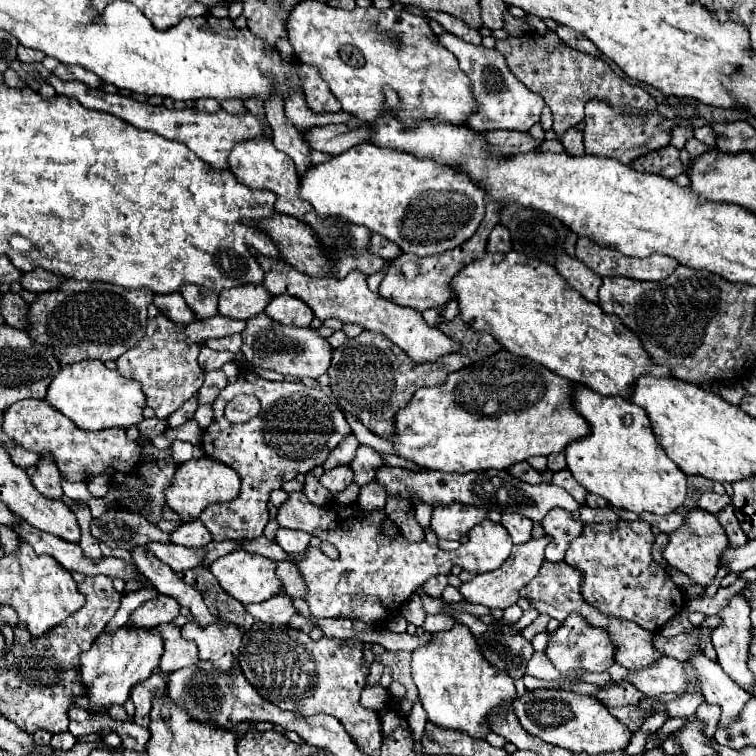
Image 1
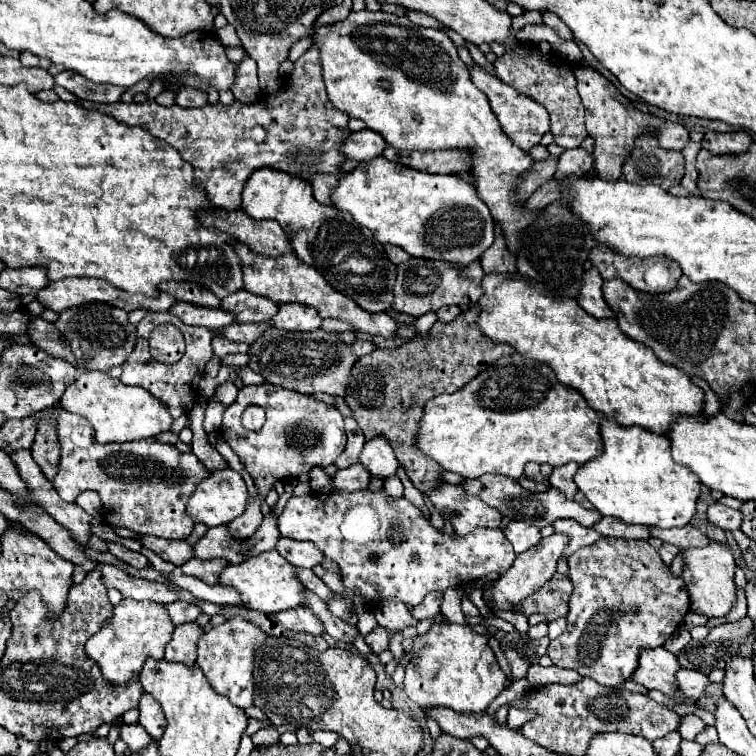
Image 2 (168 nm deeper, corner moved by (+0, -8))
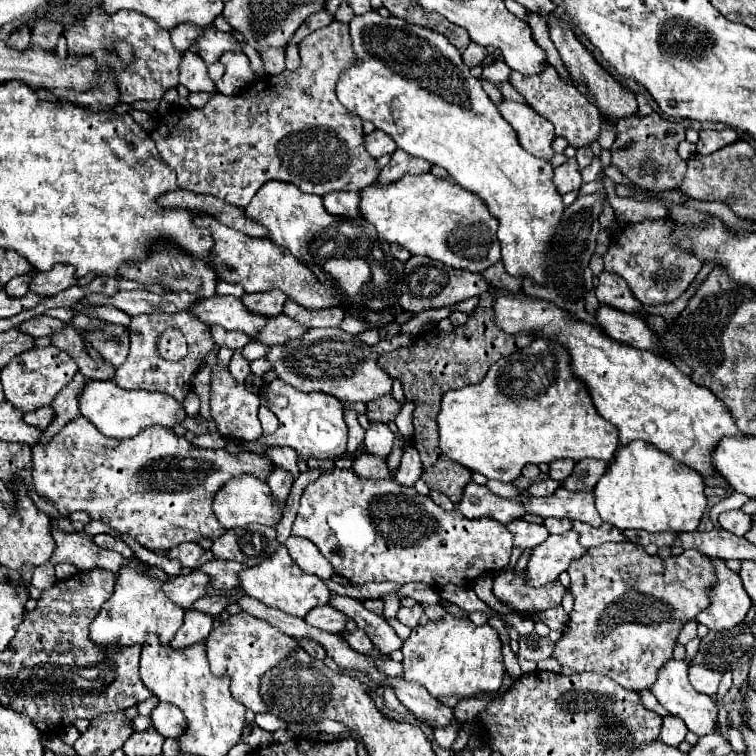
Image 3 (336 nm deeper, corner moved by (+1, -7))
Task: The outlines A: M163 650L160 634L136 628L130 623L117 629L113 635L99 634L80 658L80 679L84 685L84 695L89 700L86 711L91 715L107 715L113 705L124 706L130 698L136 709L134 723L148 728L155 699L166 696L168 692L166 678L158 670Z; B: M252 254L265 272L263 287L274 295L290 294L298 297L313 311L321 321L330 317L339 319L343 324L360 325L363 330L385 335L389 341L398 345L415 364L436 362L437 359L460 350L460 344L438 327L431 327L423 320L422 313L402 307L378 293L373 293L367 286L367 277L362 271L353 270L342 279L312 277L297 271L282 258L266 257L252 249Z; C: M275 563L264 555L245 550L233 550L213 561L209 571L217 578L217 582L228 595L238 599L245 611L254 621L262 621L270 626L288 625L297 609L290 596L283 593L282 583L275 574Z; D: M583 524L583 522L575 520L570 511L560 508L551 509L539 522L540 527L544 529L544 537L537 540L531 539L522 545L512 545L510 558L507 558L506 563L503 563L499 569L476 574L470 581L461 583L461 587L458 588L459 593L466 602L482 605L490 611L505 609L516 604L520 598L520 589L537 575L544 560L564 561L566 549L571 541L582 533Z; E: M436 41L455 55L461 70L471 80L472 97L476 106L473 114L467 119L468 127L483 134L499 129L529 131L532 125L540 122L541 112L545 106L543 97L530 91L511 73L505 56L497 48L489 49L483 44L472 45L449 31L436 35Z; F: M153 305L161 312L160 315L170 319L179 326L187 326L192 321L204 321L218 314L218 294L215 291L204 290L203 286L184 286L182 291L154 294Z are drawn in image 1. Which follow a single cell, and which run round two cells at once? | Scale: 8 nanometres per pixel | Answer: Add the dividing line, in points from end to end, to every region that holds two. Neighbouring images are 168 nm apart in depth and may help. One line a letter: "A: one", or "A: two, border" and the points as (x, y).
A: two, border (158, 671), (154, 671), (145, 680), (139, 682), (130, 691), (130, 697)
B: one
C: two, border (282, 593), (275, 593), (261, 602), (254, 602), (244, 606)
D: two, border (544, 535), (549, 539), (543, 550), (545, 559)
E: one
F: two, border (180, 292), (188, 306), (195, 320)

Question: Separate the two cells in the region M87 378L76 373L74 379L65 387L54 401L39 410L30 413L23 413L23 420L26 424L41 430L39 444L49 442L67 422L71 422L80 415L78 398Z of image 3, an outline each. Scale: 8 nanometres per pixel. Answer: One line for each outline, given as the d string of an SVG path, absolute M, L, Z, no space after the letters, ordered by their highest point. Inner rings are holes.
M76 373L72 382L57 397L54 397L54 401L50 404L54 417L51 419L49 427L41 431L39 444L49 442L62 430L63 426L66 426L67 422L71 422L80 415L78 398L86 382L86 377Z
M50 405L42 407L39 410L33 410L33 412L30 413L23 413L24 422L41 431L49 427L53 417L54 412L51 410Z

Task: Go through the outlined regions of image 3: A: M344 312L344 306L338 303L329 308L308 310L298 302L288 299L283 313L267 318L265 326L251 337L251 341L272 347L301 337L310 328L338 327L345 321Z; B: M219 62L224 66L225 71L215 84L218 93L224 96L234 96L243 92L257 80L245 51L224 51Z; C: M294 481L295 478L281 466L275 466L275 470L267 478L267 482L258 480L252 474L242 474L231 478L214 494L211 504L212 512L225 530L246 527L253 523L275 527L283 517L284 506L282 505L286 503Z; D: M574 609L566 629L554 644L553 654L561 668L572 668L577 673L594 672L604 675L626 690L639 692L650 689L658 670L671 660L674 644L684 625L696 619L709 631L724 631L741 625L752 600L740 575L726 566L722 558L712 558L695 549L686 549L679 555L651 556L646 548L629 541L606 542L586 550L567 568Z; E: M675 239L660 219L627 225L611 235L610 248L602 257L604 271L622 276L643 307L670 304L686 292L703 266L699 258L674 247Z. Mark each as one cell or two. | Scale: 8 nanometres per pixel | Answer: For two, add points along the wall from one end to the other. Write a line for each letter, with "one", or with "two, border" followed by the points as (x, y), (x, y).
A: two, border (283, 313), (295, 320), (307, 328)
B: one
C: two, border (267, 482), (272, 500), (281, 505)
D: two, border (710, 557), (710, 563), (714, 570), (714, 581), (708, 588), (708, 604), (696, 618)
E: one

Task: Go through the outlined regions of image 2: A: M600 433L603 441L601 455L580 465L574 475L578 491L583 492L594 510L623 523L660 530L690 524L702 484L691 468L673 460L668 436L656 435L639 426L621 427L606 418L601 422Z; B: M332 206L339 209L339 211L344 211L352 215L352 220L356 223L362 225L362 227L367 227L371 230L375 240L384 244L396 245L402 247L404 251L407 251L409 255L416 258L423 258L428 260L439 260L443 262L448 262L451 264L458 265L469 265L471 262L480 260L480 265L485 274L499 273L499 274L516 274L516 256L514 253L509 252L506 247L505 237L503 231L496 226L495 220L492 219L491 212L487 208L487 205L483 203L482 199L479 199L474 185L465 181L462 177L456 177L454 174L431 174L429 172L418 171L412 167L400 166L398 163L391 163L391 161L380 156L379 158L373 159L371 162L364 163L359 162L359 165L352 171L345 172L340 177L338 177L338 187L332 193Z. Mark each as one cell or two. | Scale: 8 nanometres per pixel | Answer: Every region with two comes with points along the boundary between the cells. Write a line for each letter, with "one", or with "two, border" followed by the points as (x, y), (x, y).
A: one
B: two, border (496, 226), (494, 240), (480, 257), (480, 260)

